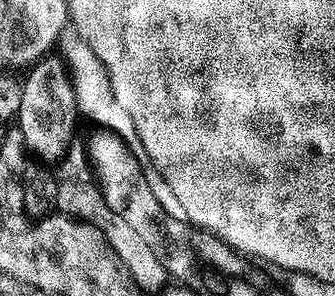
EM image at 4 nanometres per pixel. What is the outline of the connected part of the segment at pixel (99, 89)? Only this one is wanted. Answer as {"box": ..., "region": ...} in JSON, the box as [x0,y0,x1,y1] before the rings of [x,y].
{"box":[56,29,168,193],"region":[[[66,29],[58,39],[56,47],[60,52],[60,57],[66,63],[66,68],[70,70],[70,83],[74,87],[79,116],[83,120],[92,119],[96,122],[94,124],[119,135],[131,153],[137,157],[149,188],[157,193],[168,192],[168,183],[164,181],[164,177],[160,177],[160,169],[156,169],[156,165],[152,165],[152,161],[148,157],[148,149],[144,149],[144,141],[140,141],[140,133],[136,133],[136,125],[132,121],[132,117],[128,117],[128,113],[124,113],[124,108],[120,106],[120,101],[116,101],[116,97],[112,93],[112,85],[108,81],[108,73],[104,69],[100,57],[96,57],[96,53],[92,53],[92,45],[88,45],[88,41],[84,41],[84,37],[80,37],[77,31]]]}

